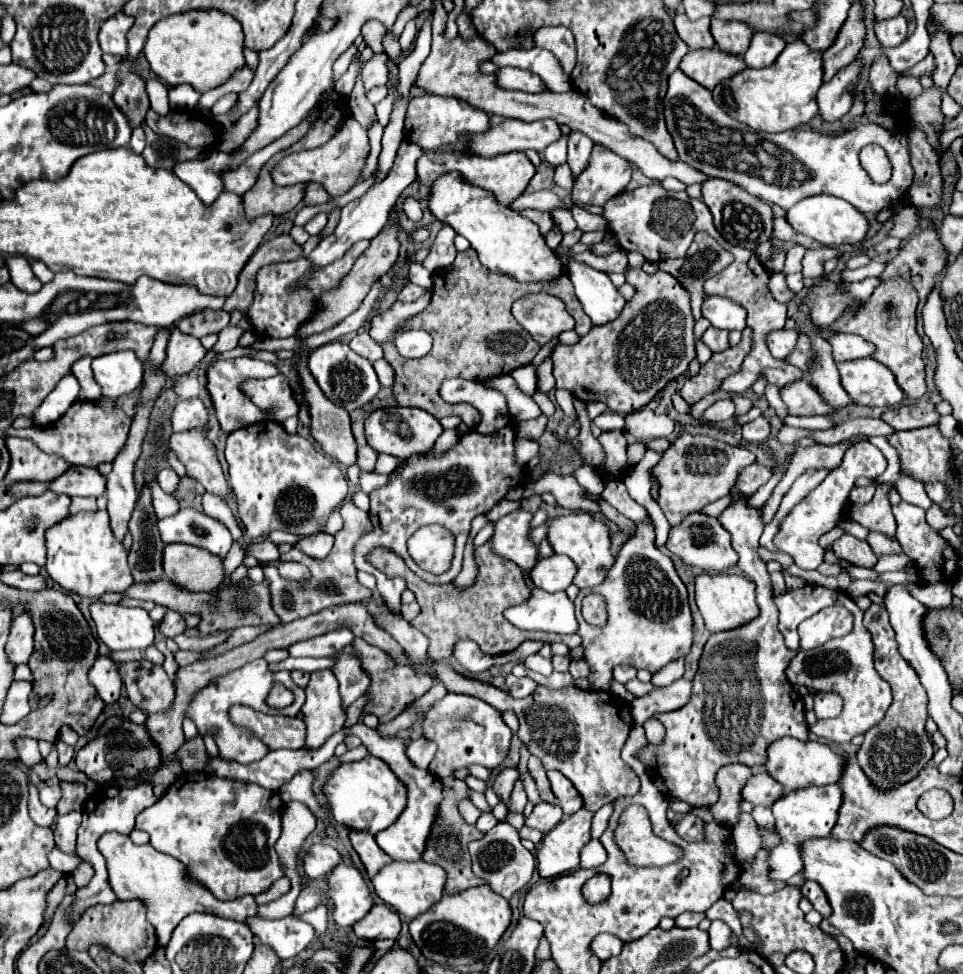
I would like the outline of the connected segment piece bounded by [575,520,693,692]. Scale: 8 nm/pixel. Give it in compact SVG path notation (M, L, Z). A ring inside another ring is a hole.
M651 520L635 522L633 538L621 548L621 552L615 556L613 566L609 568L605 580L599 586L593 586L589 590L581 590L575 600L575 614L579 620L577 634L581 636L583 646L583 658L589 664L591 674L587 676L593 690L607 690L607 674L621 664L629 664L635 668L647 668L651 674L657 672L661 666L669 664L671 660L677 660L681 656L687 656L691 648L691 610L687 604L687 588L681 582L681 578L675 572L675 566L669 556L665 556L661 550L655 548L655 524ZM587 594L601 594L607 604L607 622L603 626L591 626L581 616L581 600Z

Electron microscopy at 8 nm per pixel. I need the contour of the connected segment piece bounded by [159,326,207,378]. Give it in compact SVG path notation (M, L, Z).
M177 326L169 328L169 342L167 342L167 354L161 362L161 370L165 376L185 376L189 374L195 364L207 354L207 350L201 346L201 342L189 334L183 334Z

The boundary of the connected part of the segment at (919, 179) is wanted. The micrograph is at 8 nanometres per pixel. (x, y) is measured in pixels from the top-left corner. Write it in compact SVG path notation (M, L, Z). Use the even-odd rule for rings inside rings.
M921 130L907 134L911 166L915 170L913 186L907 192L907 200L915 206L935 206L941 202L941 172L933 148L927 144Z

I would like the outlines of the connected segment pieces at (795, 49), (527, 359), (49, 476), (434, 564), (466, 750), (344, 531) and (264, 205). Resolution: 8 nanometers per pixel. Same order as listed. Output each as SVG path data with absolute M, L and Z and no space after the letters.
M795 40L783 48L777 60L765 68L745 68L733 78L713 88L713 100L731 116L751 128L765 132L783 132L807 124L817 116L815 94L823 84L821 54L813 54L803 40Z
M473 248L459 252L453 266L433 272L433 298L421 312L419 326L433 336L433 348L419 360L401 357L392 342L381 344L384 358L395 370L393 396L399 406L415 406L427 410L437 420L445 416L459 416L469 428L480 422L480 413L465 403L447 404L439 396L439 386L445 378L459 376L465 380L487 380L509 374L515 368L533 362L539 346L511 316L511 304L531 292L547 292L560 298L567 311L574 317L574 330L579 336L587 334L593 326L591 318L583 312L569 278L555 278L549 282L517 282L507 274L489 272Z
M7 438L9 454L11 454L11 466L9 474L5 476L5 484L21 482L21 480L39 480L39 482L51 482L53 478L65 474L69 470L69 462L57 454L45 454L41 452L33 440L25 438Z
M425 526L409 540L409 554L421 568L441 574L451 562L453 536L441 526Z
M449 692L443 700L431 704L429 710L421 714L421 720L423 720L423 736L437 744L435 754L437 764L431 764L429 772L437 774L439 778L451 776L453 770L465 768L469 764L497 768L507 758L511 730L503 722L501 712L479 698Z
M345 500L339 509L343 518L343 528L335 534L335 544L331 554L323 560L323 564L313 562L313 566L309 566L311 570L311 578L303 588L285 582L275 564L265 566L265 578L271 582L271 604L274 612L280 618L282 623L289 623L295 618L303 618L307 614L315 614L323 608L329 606L341 606L341 604L353 604L353 602L363 602L371 596L371 590L367 590L365 586L361 586L357 582L357 570L353 566L353 542L357 540L357 534L361 534L361 530L365 530L365 526L369 526L369 518L363 510L359 510L357 506L353 506L351 500Z
M261 168L255 186L243 194L247 218L257 218L265 212L283 214L291 212L299 202L303 202L307 184L295 184L291 188L279 188L271 180L271 168Z

